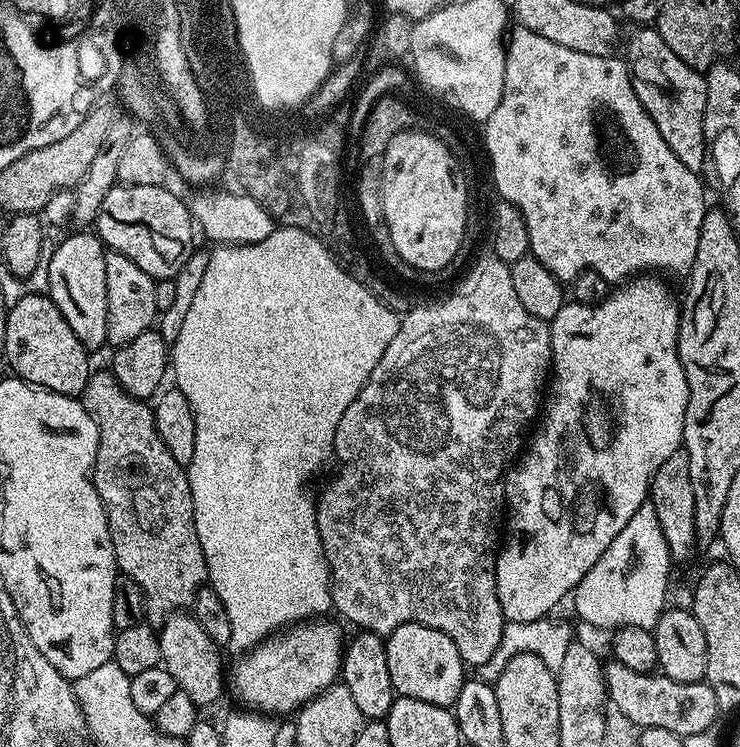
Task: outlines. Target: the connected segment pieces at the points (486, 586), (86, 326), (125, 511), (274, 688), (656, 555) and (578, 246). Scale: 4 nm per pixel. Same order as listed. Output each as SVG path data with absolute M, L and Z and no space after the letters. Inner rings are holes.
M493 254L482 257L461 278L460 285L445 300L440 300L437 304L424 302L403 313L398 334L390 338L386 354L378 358L378 366L374 366L366 386L362 386L358 398L350 402L346 414L342 414L342 422L338 422L332 447L336 473L329 478L328 485L321 490L320 496L318 492L316 500L318 534L322 538L332 579L332 608L340 611L350 623L357 624L357 629L376 632L387 638L403 624L430 626L434 630L442 630L442 634L446 634L450 642L458 646L458 654L465 665L483 666L490 662L491 655L502 639L506 623L496 593L496 554L502 543L502 521L506 516L504 477L509 467L508 459L519 450L520 443L521 448L525 443L524 431L527 430L528 423L532 419L535 421L541 411L542 389L549 375L551 362L549 325L534 318L522 306L522 302L518 302L511 267Z
M76 230L73 236L68 236L56 249L51 252L46 260L46 267L49 276L49 288L47 295L52 297L52 301L58 306L62 318L70 322L70 330L74 330L74 338L82 342L82 346L88 349L89 353L96 354L100 347L108 344L106 334L106 260L104 254L106 245L95 231Z
M93 371L89 375L86 386L82 393L82 403L84 408L90 414L90 418L94 418L94 422L98 426L98 454L96 455L96 464L92 467L90 473L92 484L98 490L98 498L104 507L104 513L108 519L108 529L110 530L110 538L114 546L114 558L116 559L117 569L123 575L132 579L138 584L144 595L147 619L153 625L159 626L164 623L167 616L179 613L181 610L187 609L192 601L196 599L196 591L205 587L208 579L208 567L206 566L206 558L202 554L202 542L198 542L198 530L194 526L194 506L192 505L192 487L188 481L188 473L185 465L174 462L174 458L170 458L170 450L166 450L166 446L162 442L162 438L156 429L154 422L154 414L152 408L143 400L136 400L126 389L116 381L116 377L111 371L104 372Z
M313 618L292 627L283 629L248 649L239 657L240 661L230 668L230 692L241 700L245 709L253 712L263 712L273 718L281 718L289 712L309 704L314 697L322 694L331 684L337 683L340 674L340 663L344 660L346 636L340 633L340 628L329 618Z
M646 502L634 510L634 518L626 522L622 534L606 546L606 554L590 566L590 574L582 578L582 582L570 597L570 604L576 607L576 612L592 628L643 628L651 630L656 627L658 618L664 613L668 596L668 575L672 572L674 561L666 546L666 538L662 538L662 526L658 526L658 514L654 514L654 506Z
M523 26L511 29L506 40L504 57L506 58L506 74L504 75L504 93L502 102L498 102L494 114L483 125L484 148L488 151L488 160L492 163L492 180L496 183L496 192L501 201L517 207L525 220L525 228L529 235L530 255L550 274L561 282L572 282L576 276L586 270L596 271L609 285L616 286L627 282L633 276L641 274L665 274L673 272L683 277L692 271L694 254L698 254L698 234L702 230L702 218L706 211L704 204L704 184L697 173L691 172L666 146L666 138L658 134L658 126L654 126L654 118L646 114L642 102L634 94L632 75L628 72L628 65L623 59L616 60L615 55L591 56L579 53L578 50L567 49L541 34L534 34L534 30Z

